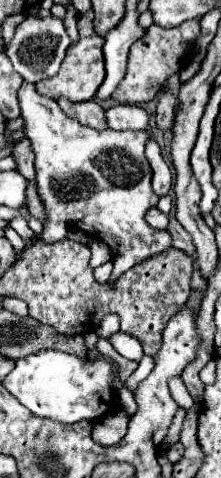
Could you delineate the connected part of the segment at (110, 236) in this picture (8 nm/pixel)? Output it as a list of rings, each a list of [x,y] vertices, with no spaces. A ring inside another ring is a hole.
[[[31,83],[21,85],[19,105],[21,105],[21,117],[25,121],[25,135],[31,141],[31,147],[35,153],[37,191],[43,199],[45,215],[47,215],[45,229],[39,235],[39,241],[57,243],[59,239],[65,237],[69,225],[77,223],[77,229],[109,245],[111,257],[113,257],[113,273],[107,281],[109,287],[113,287],[115,281],[133,265],[171,247],[171,235],[167,231],[151,229],[145,223],[147,209],[157,205],[159,201],[151,189],[151,167],[145,157],[145,145],[151,139],[149,131],[111,131],[111,129],[95,131],[95,129],[83,127],[81,123],[65,117],[57,101],[49,97],[41,97],[35,91],[35,85]]]

